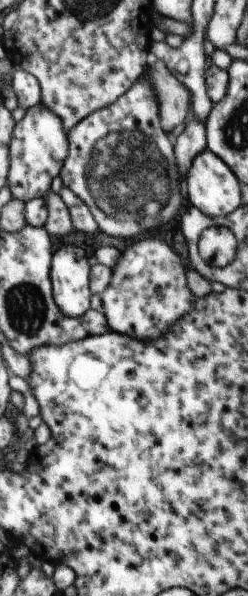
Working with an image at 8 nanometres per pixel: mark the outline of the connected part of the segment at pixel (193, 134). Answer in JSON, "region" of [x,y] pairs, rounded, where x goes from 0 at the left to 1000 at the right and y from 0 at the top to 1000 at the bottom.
{"region":[[[762,198],[746,205],[746,218],[706,235],[706,272],[722,282],[722,295],[746,299],[770,272],[835,248],[835,218],[827,205],[794,198]]]}

